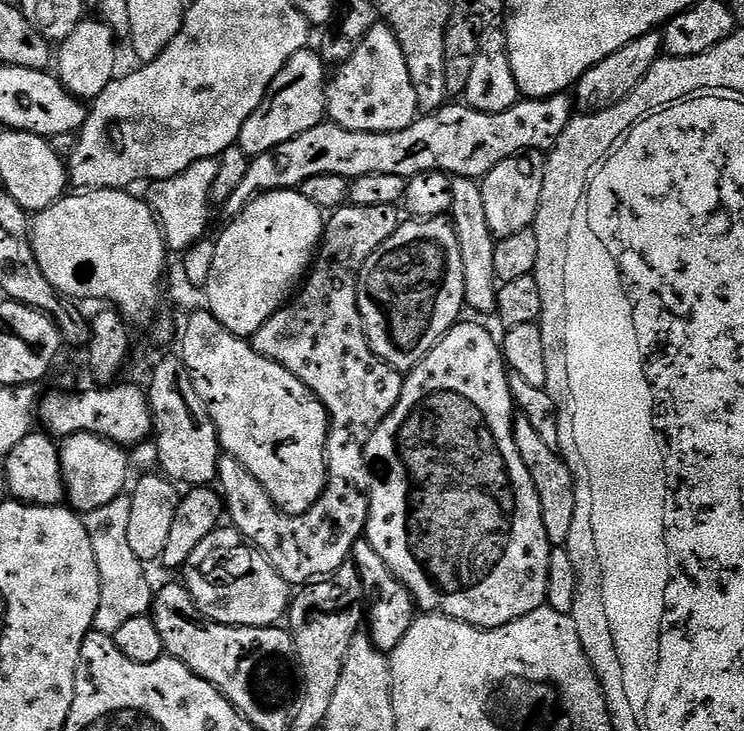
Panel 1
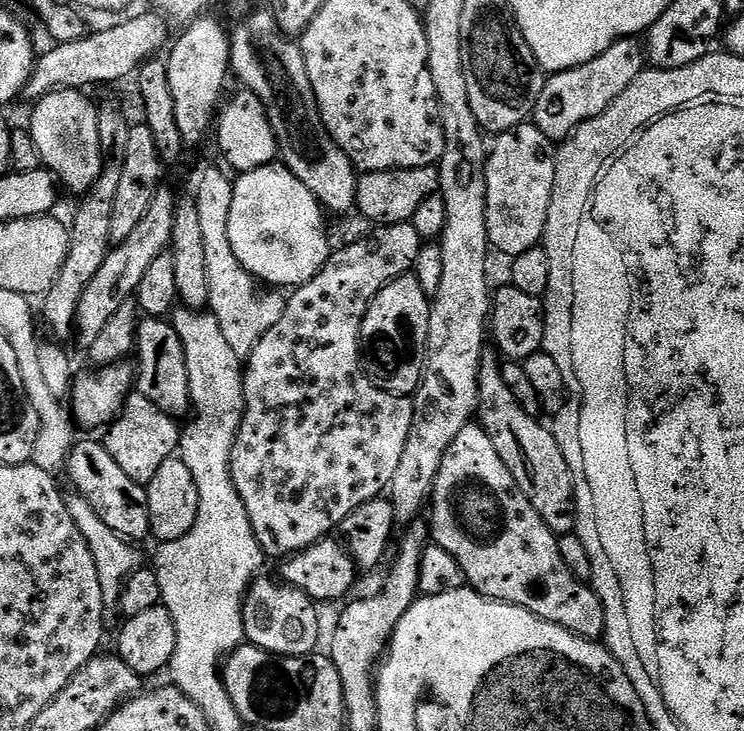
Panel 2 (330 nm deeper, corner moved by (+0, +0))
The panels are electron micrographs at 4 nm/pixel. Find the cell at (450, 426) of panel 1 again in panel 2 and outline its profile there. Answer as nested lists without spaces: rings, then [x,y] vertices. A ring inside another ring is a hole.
[[[469,422],[450,442],[434,478],[430,512],[431,508],[431,543],[442,546],[456,559],[473,592],[481,592],[489,600],[516,604],[587,640],[603,637],[602,602],[589,585],[570,574],[562,554],[558,554],[557,533],[549,530],[538,510],[530,506],[479,423]]]

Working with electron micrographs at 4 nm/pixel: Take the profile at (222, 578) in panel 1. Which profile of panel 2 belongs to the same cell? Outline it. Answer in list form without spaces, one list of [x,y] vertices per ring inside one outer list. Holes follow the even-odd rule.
[[[279,579],[253,580],[252,587],[244,597],[244,635],[247,643],[256,644],[273,652],[276,656],[306,656],[317,651],[316,643],[320,640],[320,616],[316,613],[317,605],[302,590],[292,588]]]

